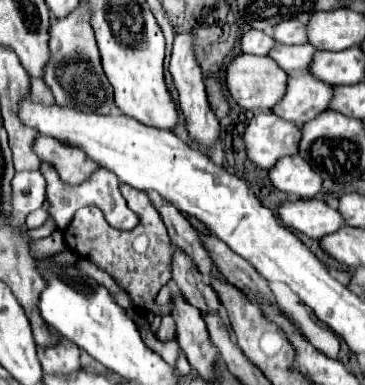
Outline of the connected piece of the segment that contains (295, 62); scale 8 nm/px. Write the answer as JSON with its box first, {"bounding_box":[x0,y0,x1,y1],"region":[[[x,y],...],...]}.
{"bounding_box":[268,44,316,70],"region":[[[276,44],[268,56],[280,64],[282,70],[308,70],[310,62],[312,62],[312,54],[316,50],[310,44],[302,44],[302,46],[282,46]]]}

